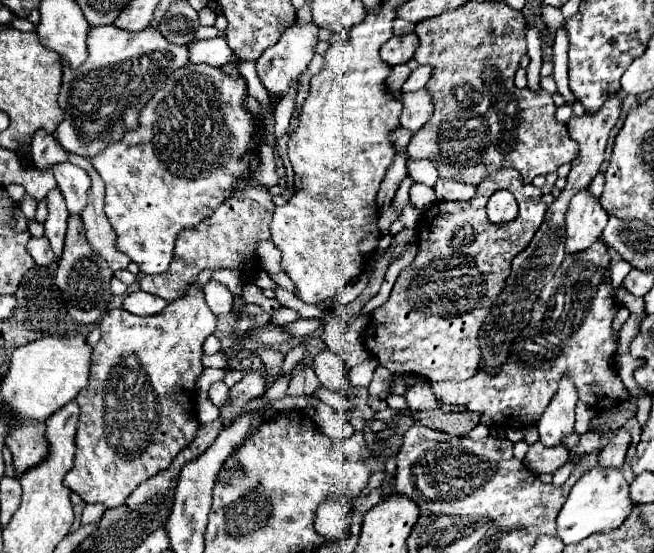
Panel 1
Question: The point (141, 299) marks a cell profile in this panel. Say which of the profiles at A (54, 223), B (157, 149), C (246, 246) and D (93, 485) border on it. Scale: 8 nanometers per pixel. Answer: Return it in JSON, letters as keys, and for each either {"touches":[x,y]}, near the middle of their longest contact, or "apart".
{"A":"apart","B":"apart","C":{"touches":[154,295]},"D":{"touches":[145,315]}}

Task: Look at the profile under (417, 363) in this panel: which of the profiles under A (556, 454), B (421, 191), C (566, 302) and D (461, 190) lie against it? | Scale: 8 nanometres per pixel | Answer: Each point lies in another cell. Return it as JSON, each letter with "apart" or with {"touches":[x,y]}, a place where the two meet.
{"A":"apart","B":{"touches":[431,206]},"C":{"touches":[453,380]},"D":{"touches":[459,200]}}

